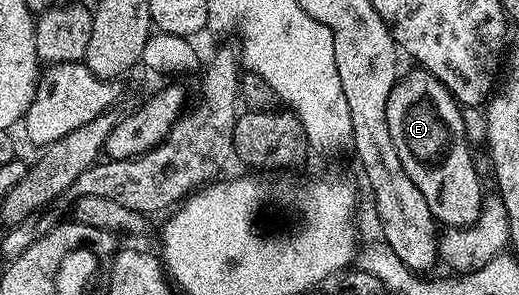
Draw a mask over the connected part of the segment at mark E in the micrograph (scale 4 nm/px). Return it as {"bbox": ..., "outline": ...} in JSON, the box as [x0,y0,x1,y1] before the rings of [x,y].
{"bbox":[387,66,483,229],"outline":[[[420,66],[412,70],[414,72],[409,72],[406,76],[404,73],[398,79],[387,98],[387,130],[391,130],[391,142],[395,142],[395,149],[398,150],[407,177],[415,182],[423,198],[430,204],[436,223],[446,229],[468,228],[470,224],[476,224],[481,213],[483,176],[474,164],[474,150],[469,149],[469,136],[465,133],[466,113],[462,105],[445,89],[443,82],[439,82],[439,78]]]}

